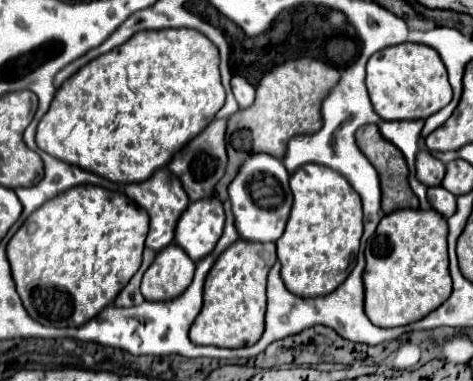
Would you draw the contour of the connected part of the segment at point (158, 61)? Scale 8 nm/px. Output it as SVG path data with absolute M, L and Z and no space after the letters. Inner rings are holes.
M194 29L142 31L114 51L84 65L56 91L48 113L40 119L36 145L52 157L92 171L114 183L140 183L170 163L176 151L192 141L222 109L220 57L216 45Z

